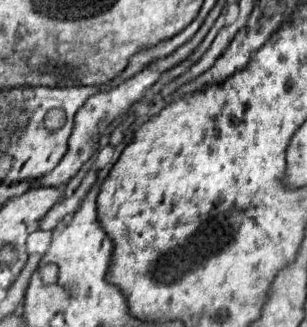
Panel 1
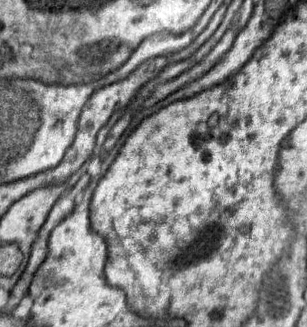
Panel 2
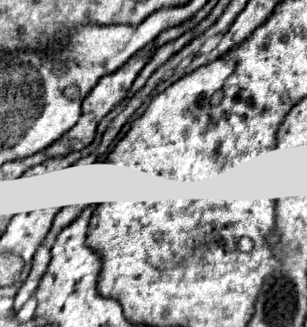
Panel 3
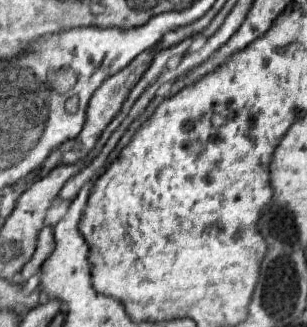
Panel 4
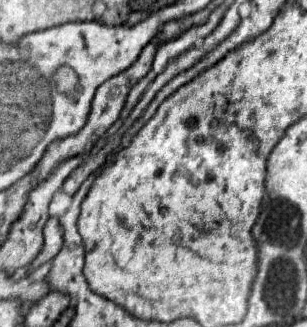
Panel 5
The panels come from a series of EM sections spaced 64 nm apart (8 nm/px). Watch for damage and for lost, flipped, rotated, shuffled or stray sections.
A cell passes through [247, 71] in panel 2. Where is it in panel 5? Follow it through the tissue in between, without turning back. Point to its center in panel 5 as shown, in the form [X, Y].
[167, 229]

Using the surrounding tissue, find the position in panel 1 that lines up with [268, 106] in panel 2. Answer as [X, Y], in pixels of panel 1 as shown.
[269, 105]

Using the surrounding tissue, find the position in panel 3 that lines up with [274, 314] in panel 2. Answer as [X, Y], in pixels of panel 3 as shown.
[275, 323]

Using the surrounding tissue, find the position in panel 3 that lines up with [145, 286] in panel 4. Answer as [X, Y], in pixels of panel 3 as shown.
[145, 292]

